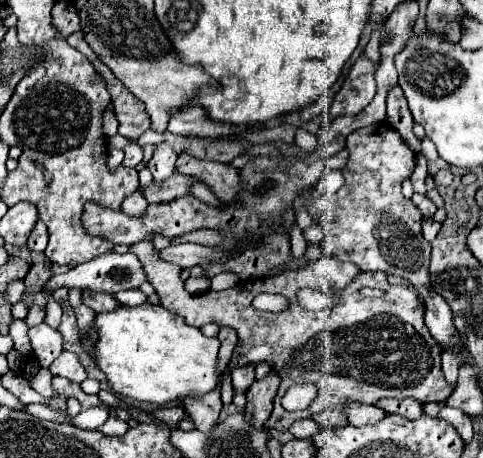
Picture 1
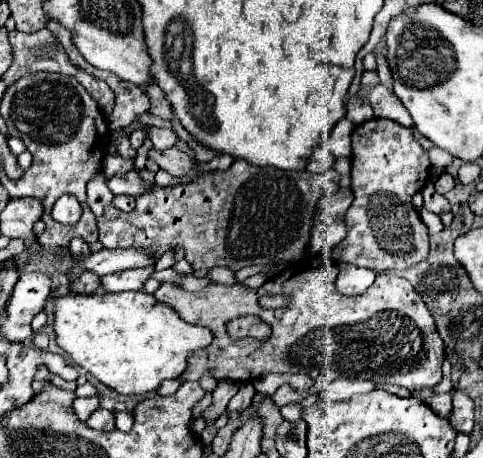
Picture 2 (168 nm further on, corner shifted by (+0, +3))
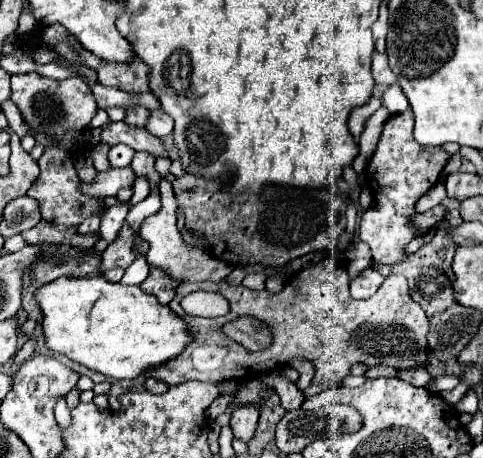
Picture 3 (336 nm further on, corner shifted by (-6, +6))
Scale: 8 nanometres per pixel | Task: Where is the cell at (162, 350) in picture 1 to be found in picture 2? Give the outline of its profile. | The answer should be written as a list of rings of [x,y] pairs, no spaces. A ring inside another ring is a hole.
[[[120,291],[120,293],[94,293],[76,295],[68,293],[56,301],[54,333],[58,345],[100,383],[112,387],[122,395],[142,395],[156,391],[162,381],[178,379],[188,369],[188,359],[210,345],[212,333],[206,327],[190,325],[170,307],[156,301],[154,295],[144,291]]]

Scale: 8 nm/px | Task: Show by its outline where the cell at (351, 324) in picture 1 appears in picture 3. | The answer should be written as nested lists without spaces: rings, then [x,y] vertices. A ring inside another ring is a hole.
[[[334,256],[324,258],[322,262],[318,262],[312,268],[296,272],[288,280],[288,284],[284,286],[284,290],[280,294],[270,294],[268,290],[256,292],[256,290],[250,290],[246,286],[230,286],[226,280],[222,280],[222,282],[194,282],[194,284],[188,282],[188,284],[180,286],[180,290],[176,292],[176,298],[168,306],[176,316],[180,316],[186,322],[186,330],[192,336],[192,342],[184,348],[182,354],[178,354],[176,358],[172,358],[166,364],[160,364],[156,368],[146,370],[146,376],[152,376],[168,386],[188,382],[188,380],[200,380],[200,382],[252,380],[252,378],[258,378],[260,374],[266,374],[274,368],[282,368],[286,362],[290,362],[294,358],[306,358],[306,360],[316,364],[316,374],[314,374],[312,384],[328,384],[328,382],[340,382],[344,376],[348,376],[350,366],[356,362],[364,362],[364,364],[368,364],[368,368],[372,368],[376,364],[386,364],[386,366],[394,366],[396,370],[400,370],[400,368],[408,368],[408,366],[424,366],[426,352],[428,352],[428,346],[426,346],[428,316],[424,314],[424,310],[420,306],[416,306],[416,302],[412,302],[406,278],[400,274],[388,276],[374,296],[370,296],[368,300],[354,300],[350,296],[346,268],[344,268],[342,260],[334,258]],[[196,290],[208,290],[208,292],[222,294],[230,302],[230,312],[222,318],[212,318],[212,320],[202,320],[200,316],[188,316],[182,310],[180,300],[186,294],[196,292]],[[240,316],[252,316],[252,318],[268,324],[268,330],[272,334],[272,344],[260,352],[250,352],[242,344],[228,338],[222,332],[222,324],[232,322]]]

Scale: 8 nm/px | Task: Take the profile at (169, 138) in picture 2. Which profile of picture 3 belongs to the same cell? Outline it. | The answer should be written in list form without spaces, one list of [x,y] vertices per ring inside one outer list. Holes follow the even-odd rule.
[[[152,110],[152,112],[150,112],[150,118],[148,118],[148,122],[146,122],[146,130],[148,130],[150,134],[158,136],[158,138],[172,134],[172,126],[174,126],[172,118],[170,118],[166,112],[162,112],[162,110]]]

